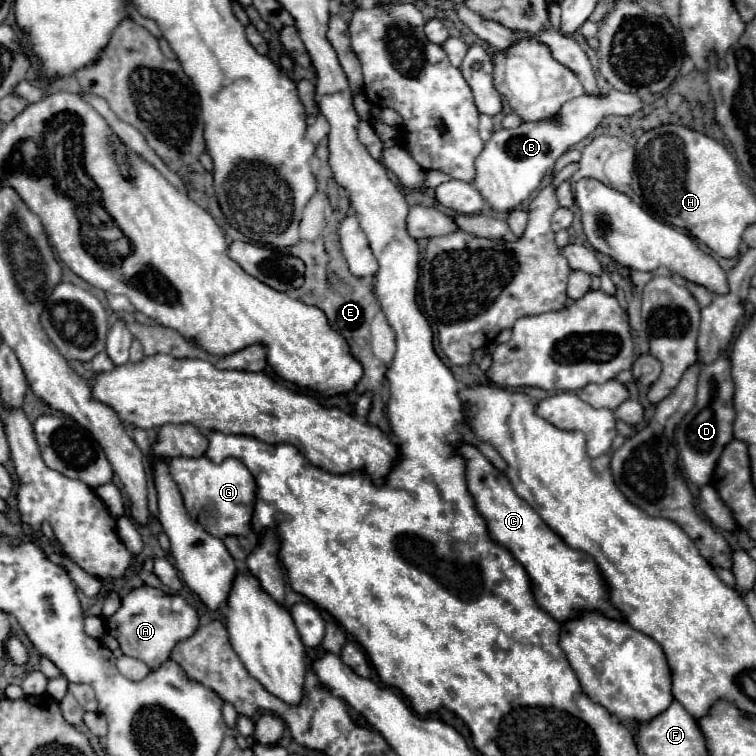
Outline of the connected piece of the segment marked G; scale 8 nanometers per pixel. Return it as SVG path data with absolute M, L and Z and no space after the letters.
M205 456L201 458L171 458L167 460L169 472L179 486L187 514L197 520L209 534L217 538L245 536L251 532L251 514L255 502L255 480L251 472L237 460L225 458L221 464L213 464Z

